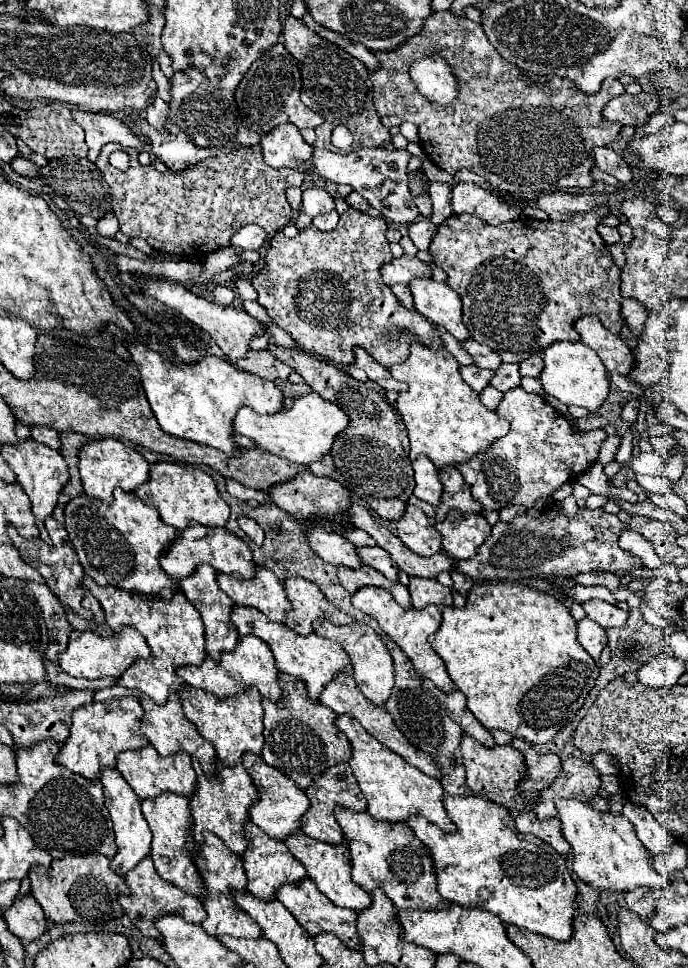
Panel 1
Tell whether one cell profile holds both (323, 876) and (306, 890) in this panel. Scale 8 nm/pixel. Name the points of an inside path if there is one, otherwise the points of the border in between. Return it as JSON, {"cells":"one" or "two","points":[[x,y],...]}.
{"cells":"two","points":[[308,877],[317,885],[319,892],[325,894],[333,904],[336,904],[338,907],[349,908],[349,910],[354,910],[358,913]]}

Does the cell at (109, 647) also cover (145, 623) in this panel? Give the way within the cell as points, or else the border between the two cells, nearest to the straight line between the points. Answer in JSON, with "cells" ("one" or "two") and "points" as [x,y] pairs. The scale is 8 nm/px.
{"cells":"two","points":[[114,633],[119,633],[126,627],[135,628],[135,630],[138,630],[143,635],[152,652],[152,660],[139,660],[135,662],[117,679]]}

